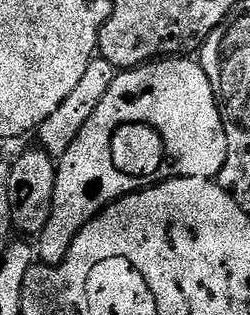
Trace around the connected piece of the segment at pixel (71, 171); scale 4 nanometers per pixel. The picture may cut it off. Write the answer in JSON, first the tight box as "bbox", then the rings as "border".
{"bbox":[37,56,227,266],"border":[[[168,56],[147,62],[144,66],[134,66],[132,70],[119,70],[113,84],[109,84],[109,92],[105,92],[105,96],[101,96],[101,104],[97,104],[97,108],[93,108],[93,116],[89,116],[89,120],[85,120],[85,128],[81,128],[81,132],[77,132],[77,140],[67,142],[65,148],[67,151],[64,152],[63,159],[61,157],[58,159],[55,168],[55,187],[53,188],[53,204],[49,212],[49,224],[45,224],[45,228],[37,236],[37,258],[44,266],[59,266],[65,260],[73,240],[77,240],[81,228],[85,228],[86,223],[92,222],[103,209],[117,199],[123,198],[126,194],[136,194],[138,190],[146,190],[147,187],[160,182],[168,182],[170,178],[218,179],[227,155],[225,128],[221,120],[221,112],[217,108],[215,93],[209,84],[209,76],[205,76],[198,61],[187,56]]]}

